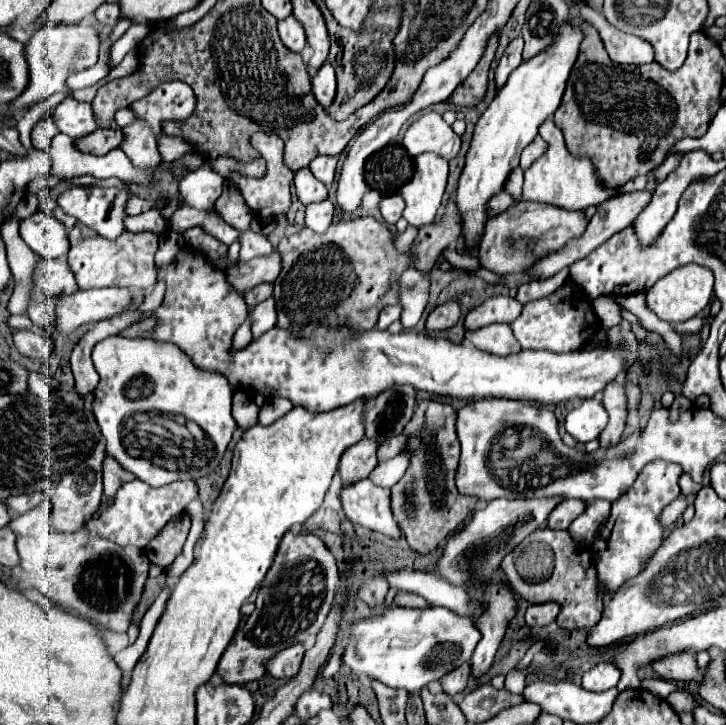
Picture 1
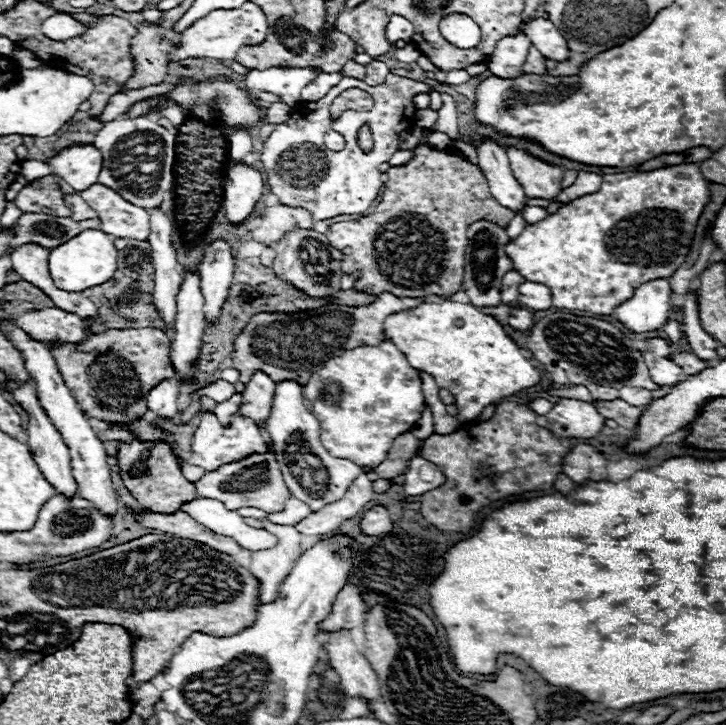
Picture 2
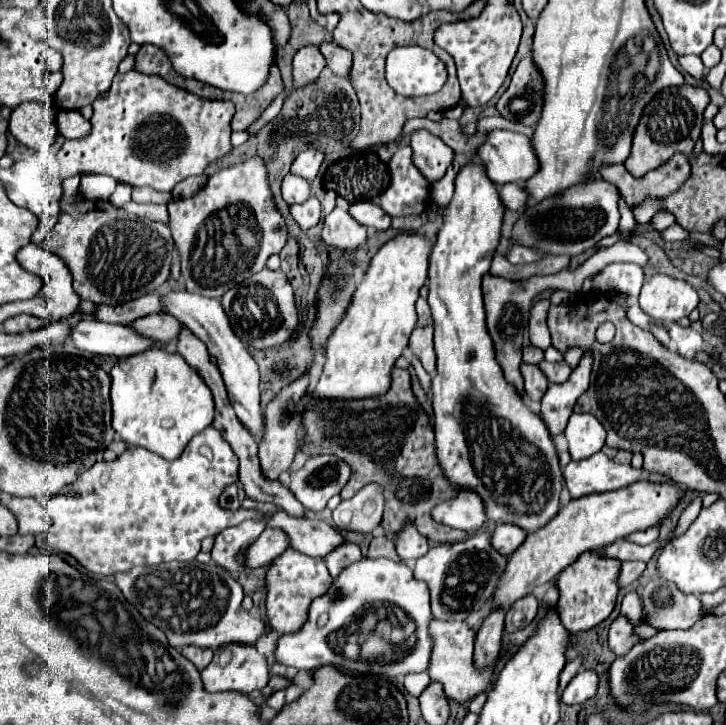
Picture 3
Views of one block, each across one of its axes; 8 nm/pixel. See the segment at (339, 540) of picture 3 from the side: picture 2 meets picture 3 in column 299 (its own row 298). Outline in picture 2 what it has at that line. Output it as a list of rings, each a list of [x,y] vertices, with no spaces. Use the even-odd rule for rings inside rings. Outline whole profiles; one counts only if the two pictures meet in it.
[[[528,280],[518,286],[518,300],[532,310],[546,310],[552,306],[550,290],[544,284],[528,282]]]

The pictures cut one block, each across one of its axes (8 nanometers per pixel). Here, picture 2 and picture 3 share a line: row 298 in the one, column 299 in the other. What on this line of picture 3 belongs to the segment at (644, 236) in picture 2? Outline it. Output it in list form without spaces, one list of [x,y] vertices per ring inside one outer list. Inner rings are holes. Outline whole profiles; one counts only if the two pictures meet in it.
[[[288,548],[278,560],[272,562],[268,576],[266,576],[266,586],[268,586],[268,598],[266,598],[266,614],[270,620],[270,626],[278,634],[286,632],[296,632],[308,618],[308,606],[314,598],[324,594],[328,586],[332,584],[332,576],[320,558],[308,558],[292,548]]]

